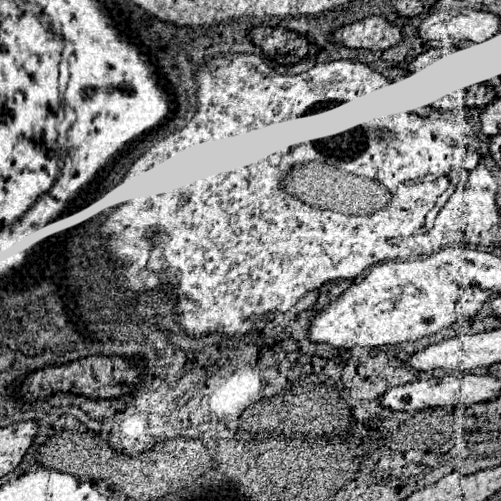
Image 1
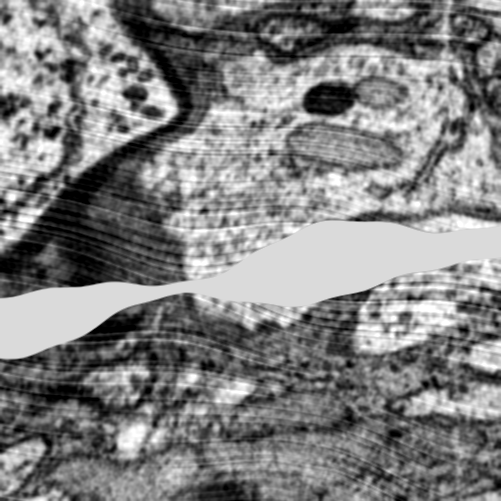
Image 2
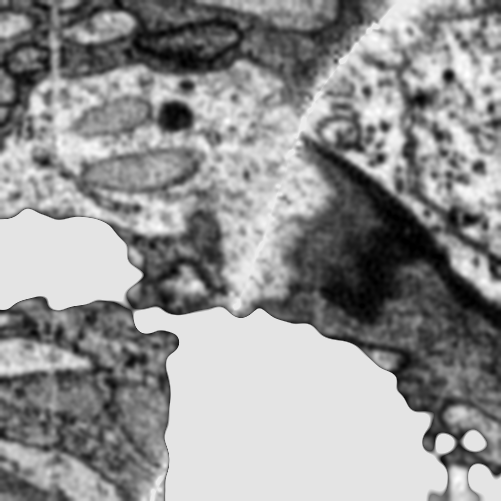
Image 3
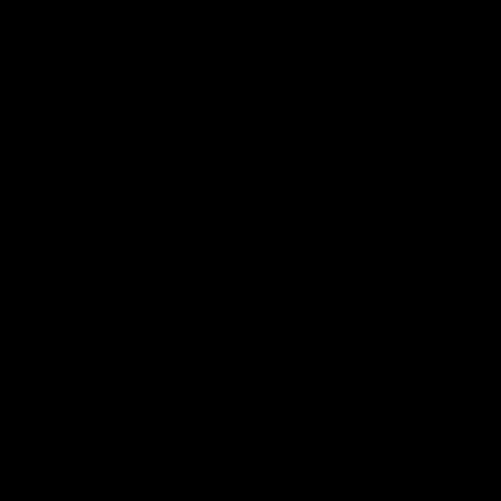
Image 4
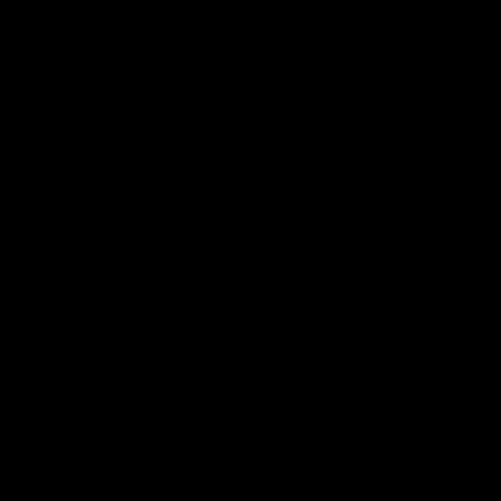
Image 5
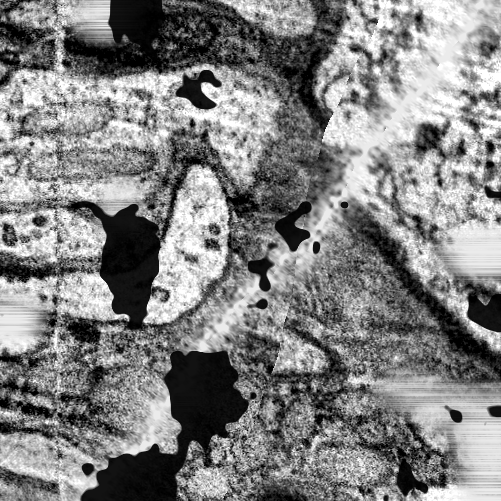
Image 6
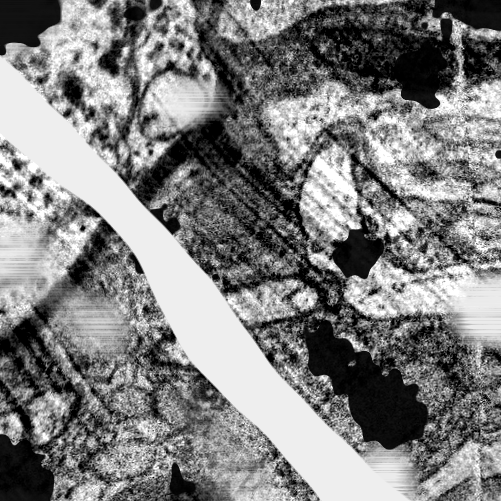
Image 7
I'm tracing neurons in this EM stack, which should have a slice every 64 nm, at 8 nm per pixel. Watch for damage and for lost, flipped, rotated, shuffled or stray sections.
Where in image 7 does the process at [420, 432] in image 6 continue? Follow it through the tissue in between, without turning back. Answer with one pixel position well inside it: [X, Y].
[47, 417]

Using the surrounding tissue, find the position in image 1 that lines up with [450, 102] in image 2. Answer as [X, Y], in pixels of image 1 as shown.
[463, 153]

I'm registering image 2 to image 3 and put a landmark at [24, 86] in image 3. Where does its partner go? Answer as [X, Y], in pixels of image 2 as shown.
[476, 55]

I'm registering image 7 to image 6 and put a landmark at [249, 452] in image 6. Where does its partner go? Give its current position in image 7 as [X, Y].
[225, 446]

